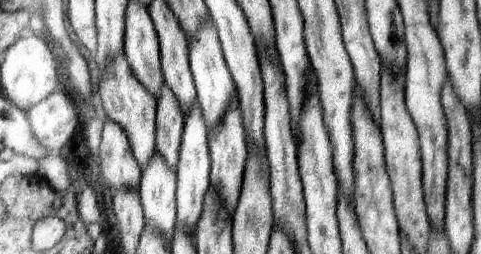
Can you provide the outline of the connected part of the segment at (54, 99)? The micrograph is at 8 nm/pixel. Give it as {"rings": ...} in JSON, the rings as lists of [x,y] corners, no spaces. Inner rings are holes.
{"rings":[[[64,91],[51,94],[26,112],[31,131],[38,144],[46,148],[48,154],[60,151],[60,148],[72,138],[76,130],[76,110]]]}

